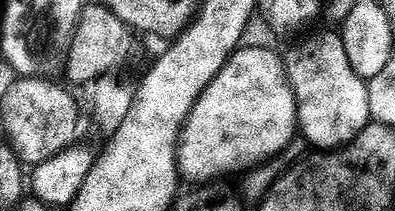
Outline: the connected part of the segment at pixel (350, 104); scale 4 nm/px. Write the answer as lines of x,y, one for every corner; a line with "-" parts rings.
338,31
319,32
308,40
303,40
288,56
285,56
287,82
295,95
297,109
297,124
301,129
302,139
308,145
319,150
334,150
348,144
367,124
372,123
373,117
369,106
367,93
368,81
361,79
357,70
353,70
353,62
349,62
349,54
345,54
345,42

